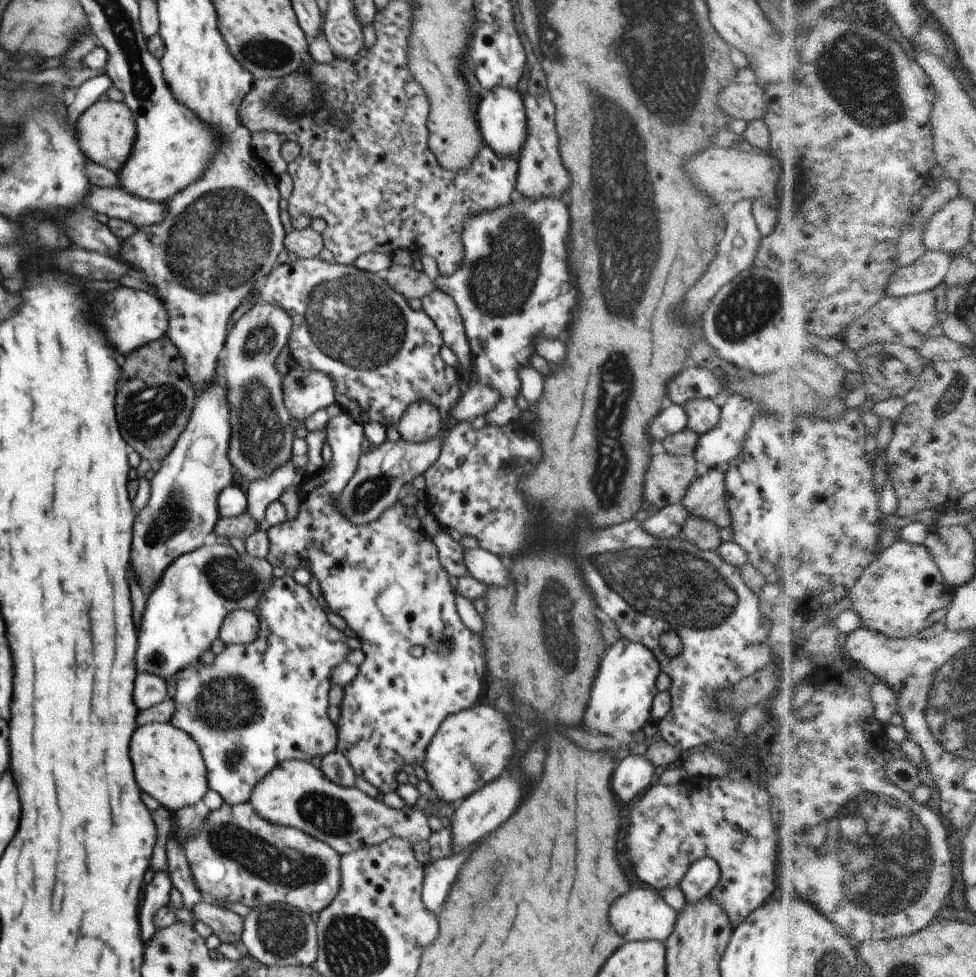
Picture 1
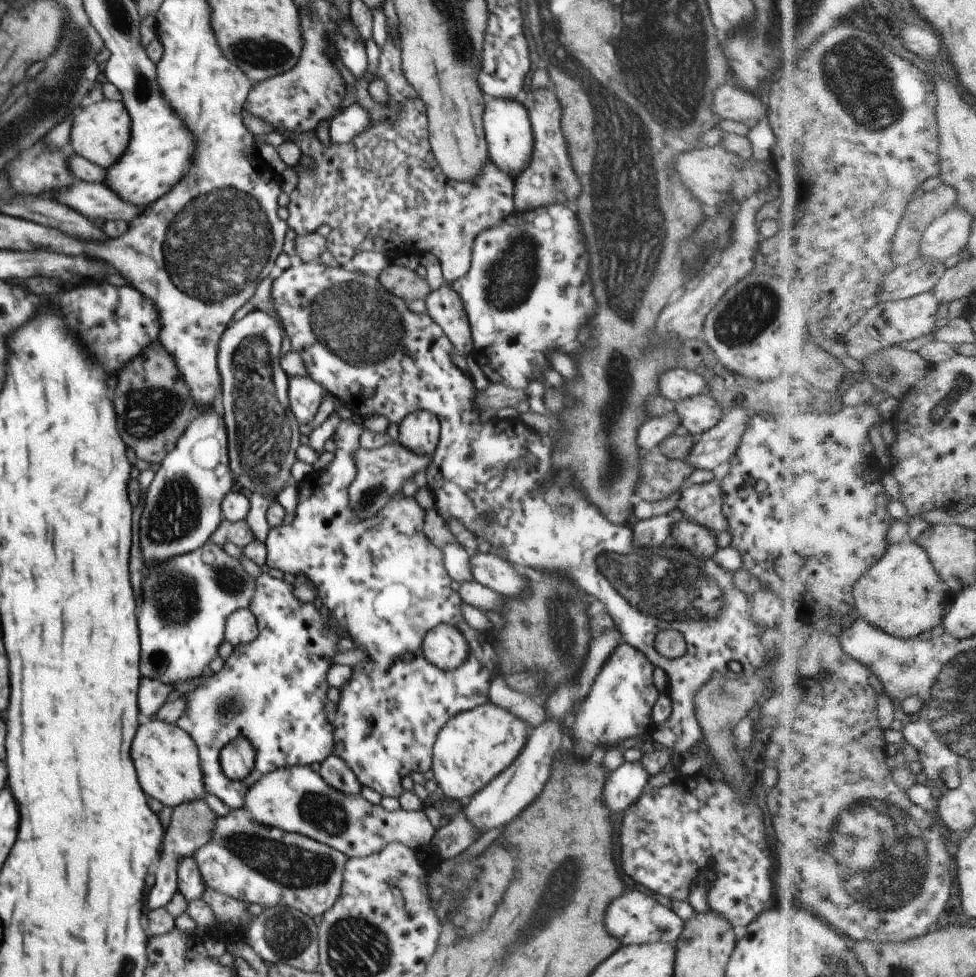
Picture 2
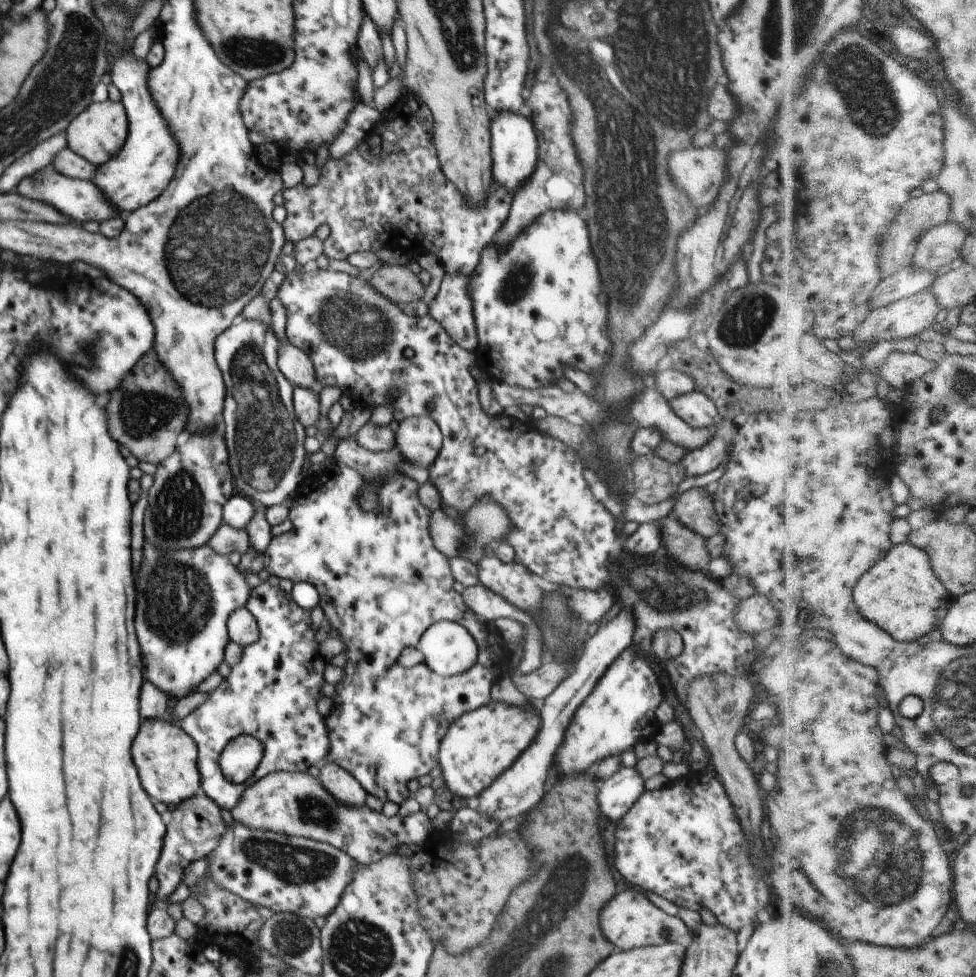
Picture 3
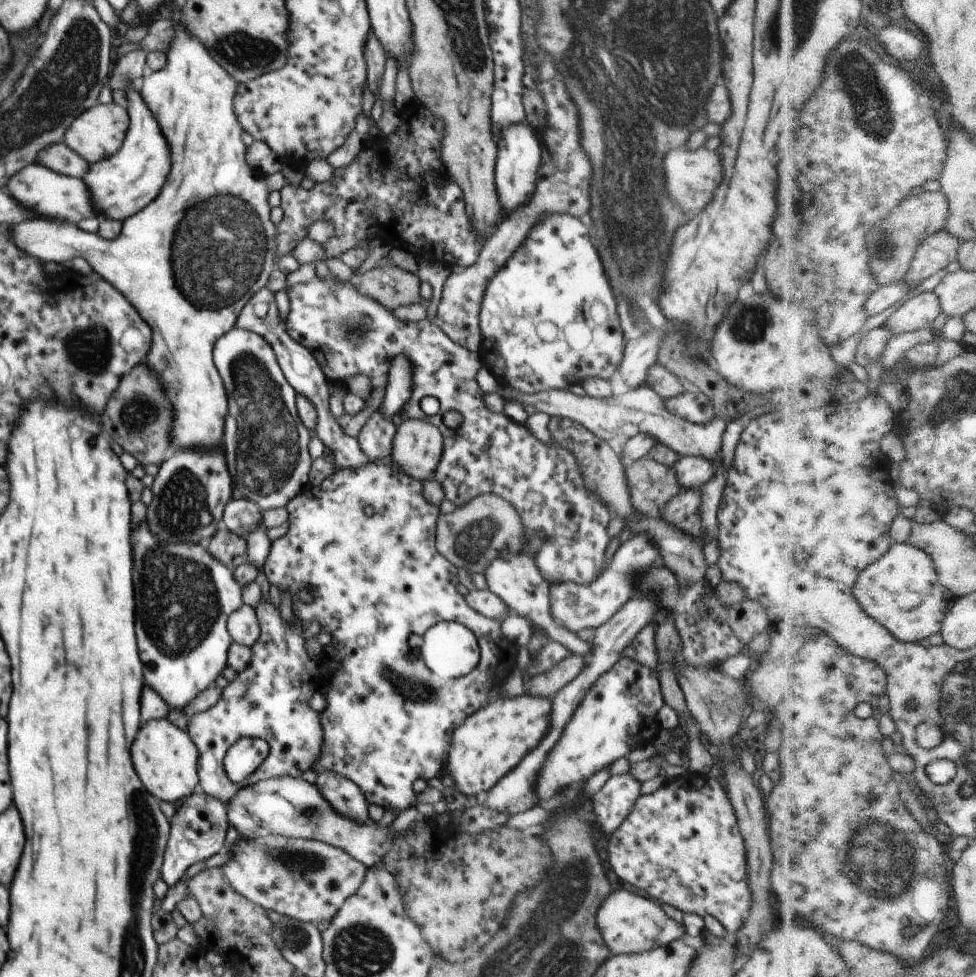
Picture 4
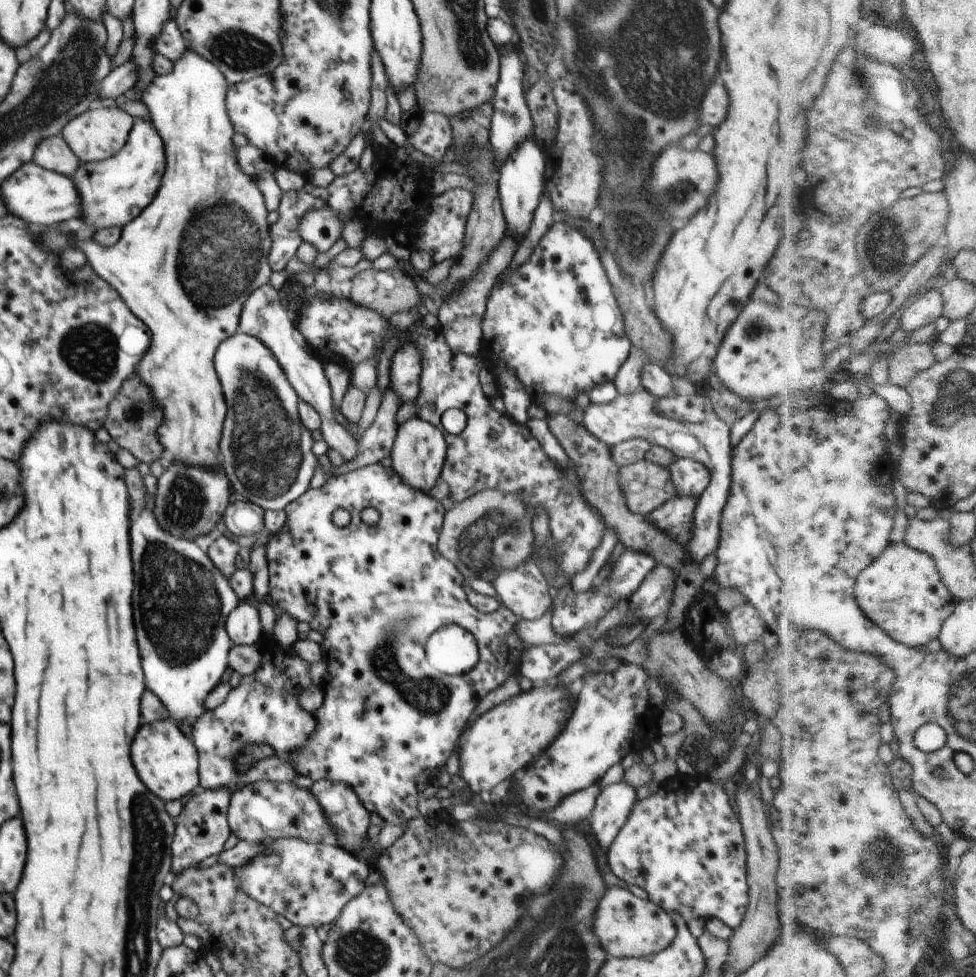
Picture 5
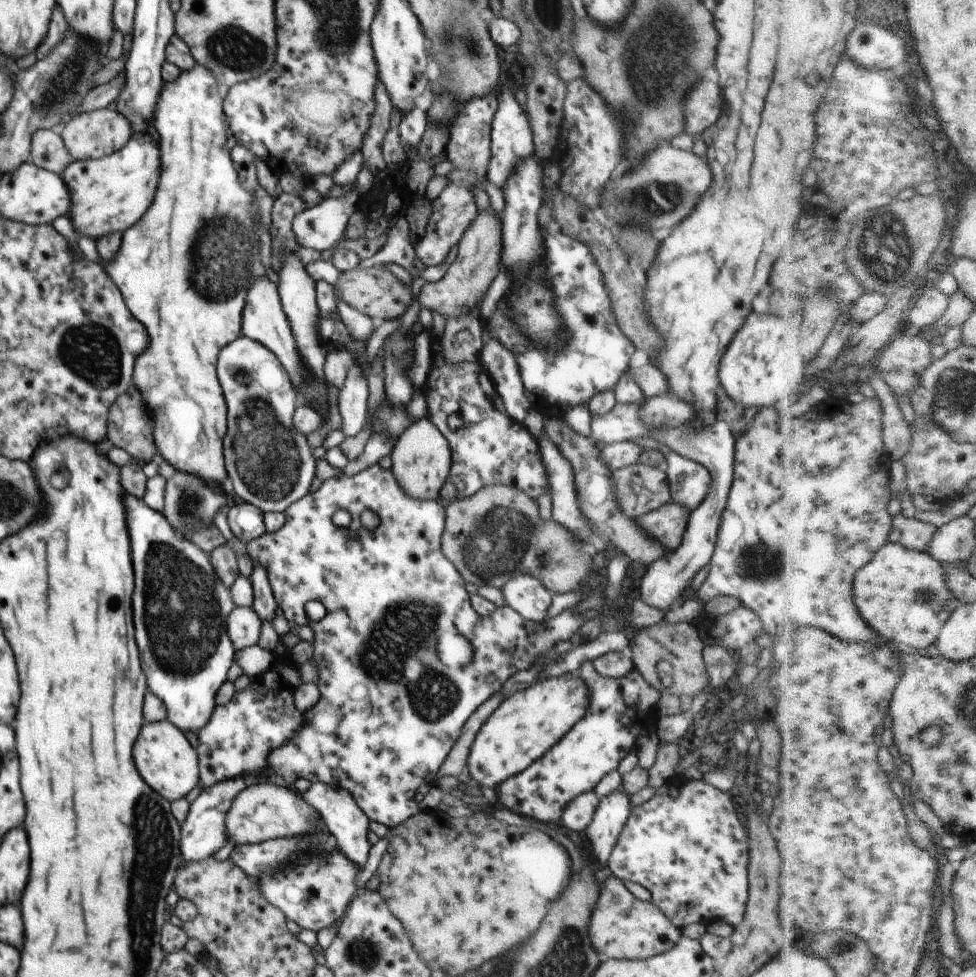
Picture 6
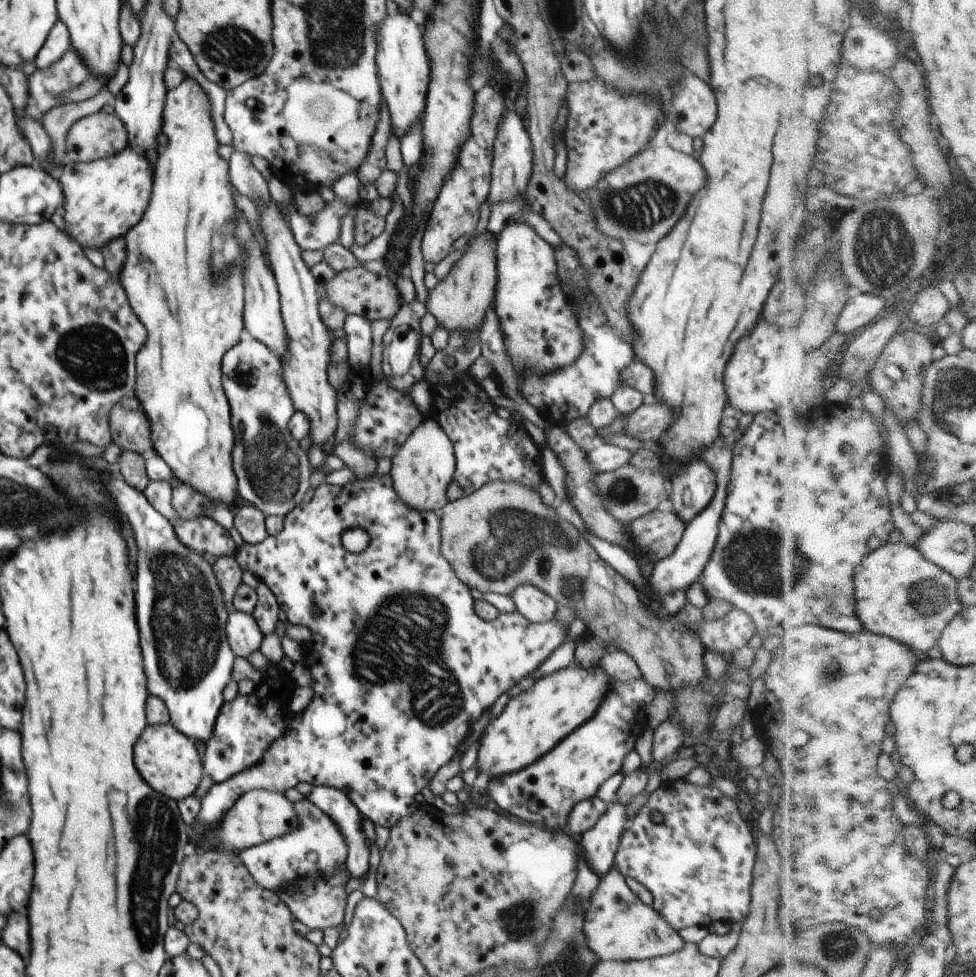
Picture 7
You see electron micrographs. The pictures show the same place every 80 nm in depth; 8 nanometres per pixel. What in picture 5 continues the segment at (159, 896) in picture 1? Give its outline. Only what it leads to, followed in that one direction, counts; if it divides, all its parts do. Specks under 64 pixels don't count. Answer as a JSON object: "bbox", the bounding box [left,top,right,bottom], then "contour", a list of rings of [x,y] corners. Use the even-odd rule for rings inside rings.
{"bbox":[171,789,231,878],"contour":[[[197,789],[175,821],[174,840],[171,844],[171,878],[184,869],[198,865],[202,860],[224,851],[224,842],[231,830],[227,821],[227,810],[231,801],[231,792],[223,789]]]}

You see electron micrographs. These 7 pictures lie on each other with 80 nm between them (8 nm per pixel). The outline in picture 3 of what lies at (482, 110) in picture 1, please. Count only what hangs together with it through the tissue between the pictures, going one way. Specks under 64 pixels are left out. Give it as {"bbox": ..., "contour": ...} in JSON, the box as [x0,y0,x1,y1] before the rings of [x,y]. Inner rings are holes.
{"bbox":[490,111,538,196],"contour":[[[501,111],[496,116],[492,113],[490,134],[493,180],[514,196],[514,192],[531,177],[536,168],[538,160],[537,132],[534,130],[532,120],[524,111],[520,114]]]}

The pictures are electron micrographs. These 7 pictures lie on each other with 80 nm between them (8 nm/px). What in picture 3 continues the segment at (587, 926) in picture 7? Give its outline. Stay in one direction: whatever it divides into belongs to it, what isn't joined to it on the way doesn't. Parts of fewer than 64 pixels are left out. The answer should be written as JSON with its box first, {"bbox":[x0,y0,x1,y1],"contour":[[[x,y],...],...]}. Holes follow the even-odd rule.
{"bbox":[600,889,689,952],"contour":[[[630,889],[616,894],[602,908],[600,926],[602,926],[602,932],[606,934],[606,938],[614,944],[618,952],[674,942],[689,932],[680,917],[668,915],[663,911],[659,901]]]}

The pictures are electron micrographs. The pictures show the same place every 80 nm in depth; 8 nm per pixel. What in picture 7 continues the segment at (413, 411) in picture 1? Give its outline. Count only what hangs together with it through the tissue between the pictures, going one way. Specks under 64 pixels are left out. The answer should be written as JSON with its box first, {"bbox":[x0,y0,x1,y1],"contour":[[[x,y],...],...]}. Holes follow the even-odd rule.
{"bbox":[389,415,455,512],"contour":[[[430,415],[391,458],[389,472],[394,490],[406,506],[419,511],[440,512],[448,504],[447,488],[455,473],[455,452],[445,430]]]}

